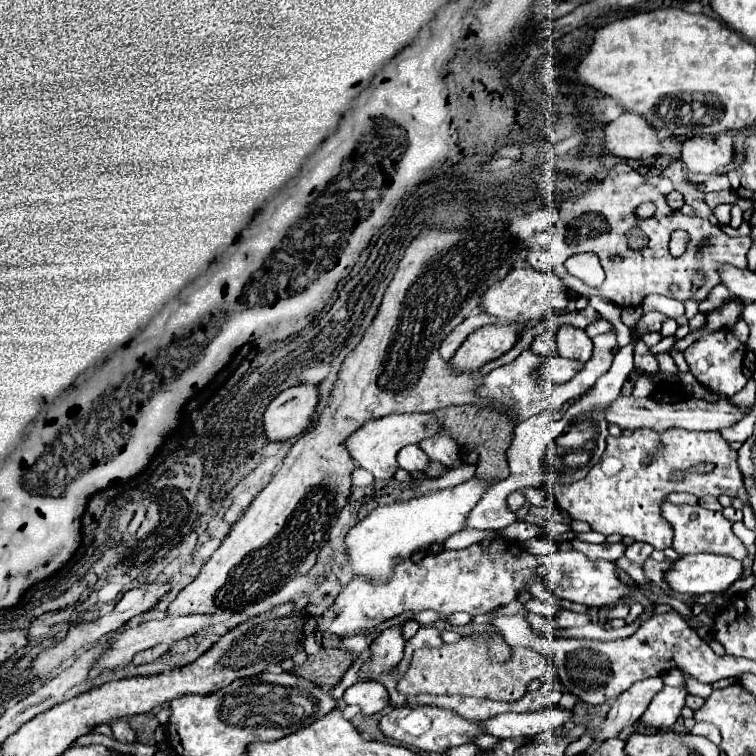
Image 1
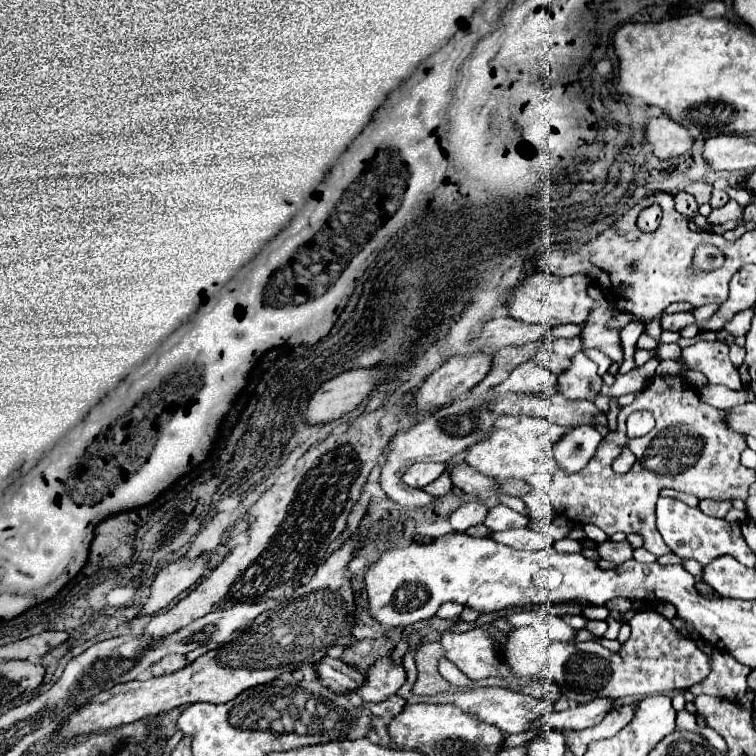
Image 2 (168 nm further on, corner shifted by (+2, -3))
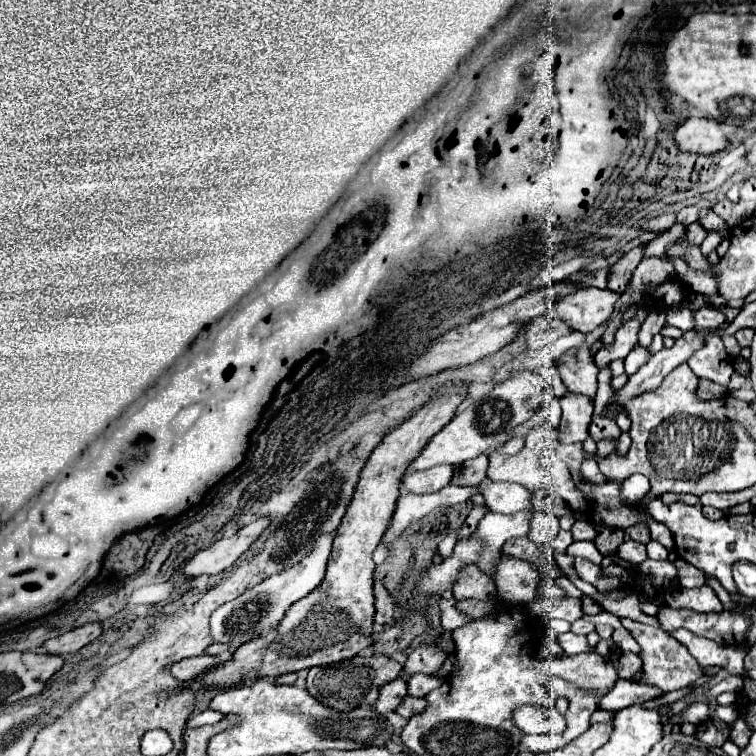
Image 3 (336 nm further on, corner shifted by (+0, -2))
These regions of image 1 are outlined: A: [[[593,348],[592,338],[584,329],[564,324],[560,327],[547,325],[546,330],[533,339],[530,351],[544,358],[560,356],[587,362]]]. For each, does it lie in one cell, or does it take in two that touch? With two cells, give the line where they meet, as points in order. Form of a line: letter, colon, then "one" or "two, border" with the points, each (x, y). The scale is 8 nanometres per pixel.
A: two, border (555, 327), (554, 342), (557, 345), (558, 355)

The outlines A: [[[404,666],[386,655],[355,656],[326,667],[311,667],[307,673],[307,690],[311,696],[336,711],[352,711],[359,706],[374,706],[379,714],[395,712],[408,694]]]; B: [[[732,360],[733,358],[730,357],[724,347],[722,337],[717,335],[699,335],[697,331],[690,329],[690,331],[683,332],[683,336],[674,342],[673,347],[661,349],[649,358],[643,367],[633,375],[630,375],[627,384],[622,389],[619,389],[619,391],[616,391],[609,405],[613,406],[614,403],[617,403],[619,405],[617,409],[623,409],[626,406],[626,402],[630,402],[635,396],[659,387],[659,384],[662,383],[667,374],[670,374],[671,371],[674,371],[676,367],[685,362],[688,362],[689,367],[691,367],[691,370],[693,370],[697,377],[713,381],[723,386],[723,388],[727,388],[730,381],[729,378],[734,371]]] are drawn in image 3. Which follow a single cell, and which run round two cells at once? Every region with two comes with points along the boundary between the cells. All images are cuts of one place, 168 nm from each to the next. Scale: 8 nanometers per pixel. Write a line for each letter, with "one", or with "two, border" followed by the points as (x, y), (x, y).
A: two, border (402, 675), (400, 674), (386, 682), (378, 690), (374, 705)
B: two, border (710, 336), (699, 348), (688, 361)

